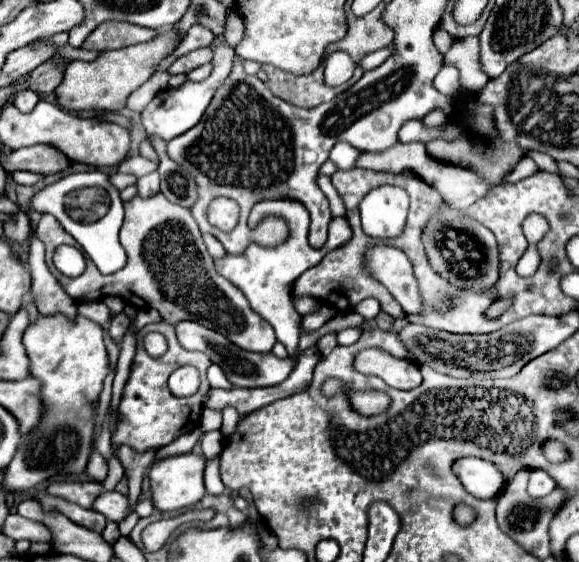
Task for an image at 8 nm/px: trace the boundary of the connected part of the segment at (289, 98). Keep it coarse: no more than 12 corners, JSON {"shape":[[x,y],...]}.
{"shape":[[324,60],[316,72],[294,76],[270,64],[272,94],[314,108],[348,90],[324,86]]}

